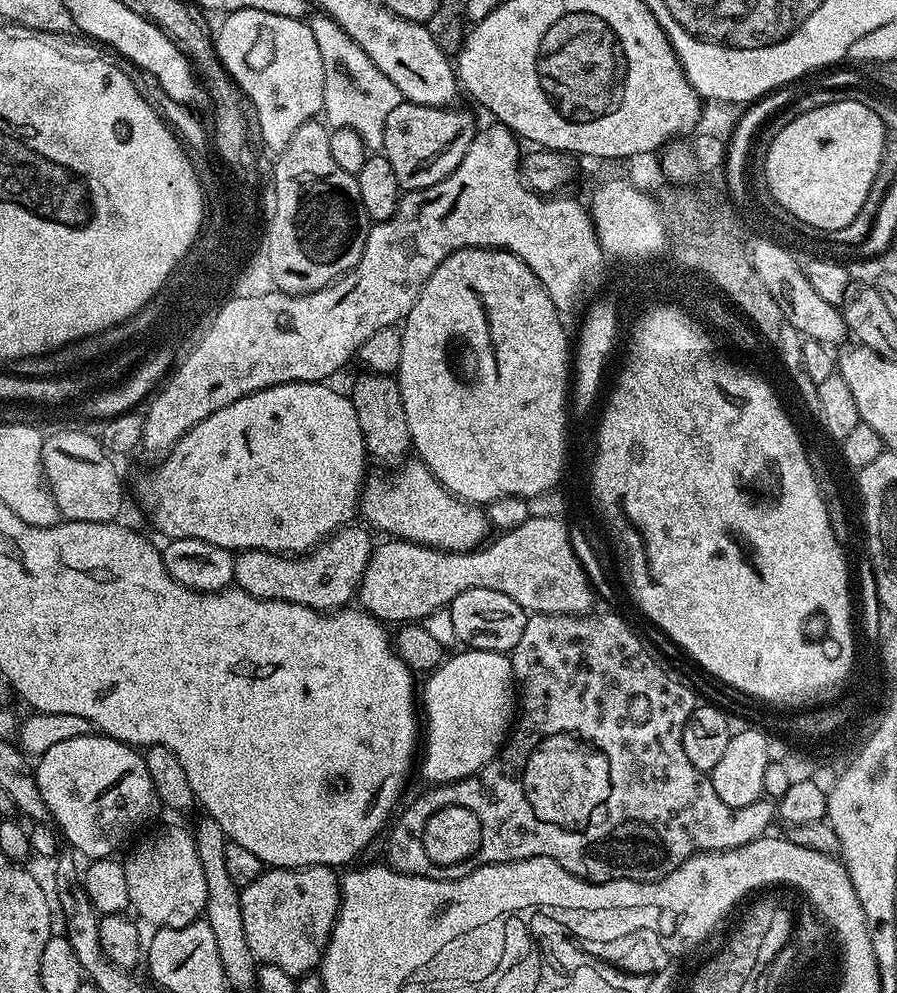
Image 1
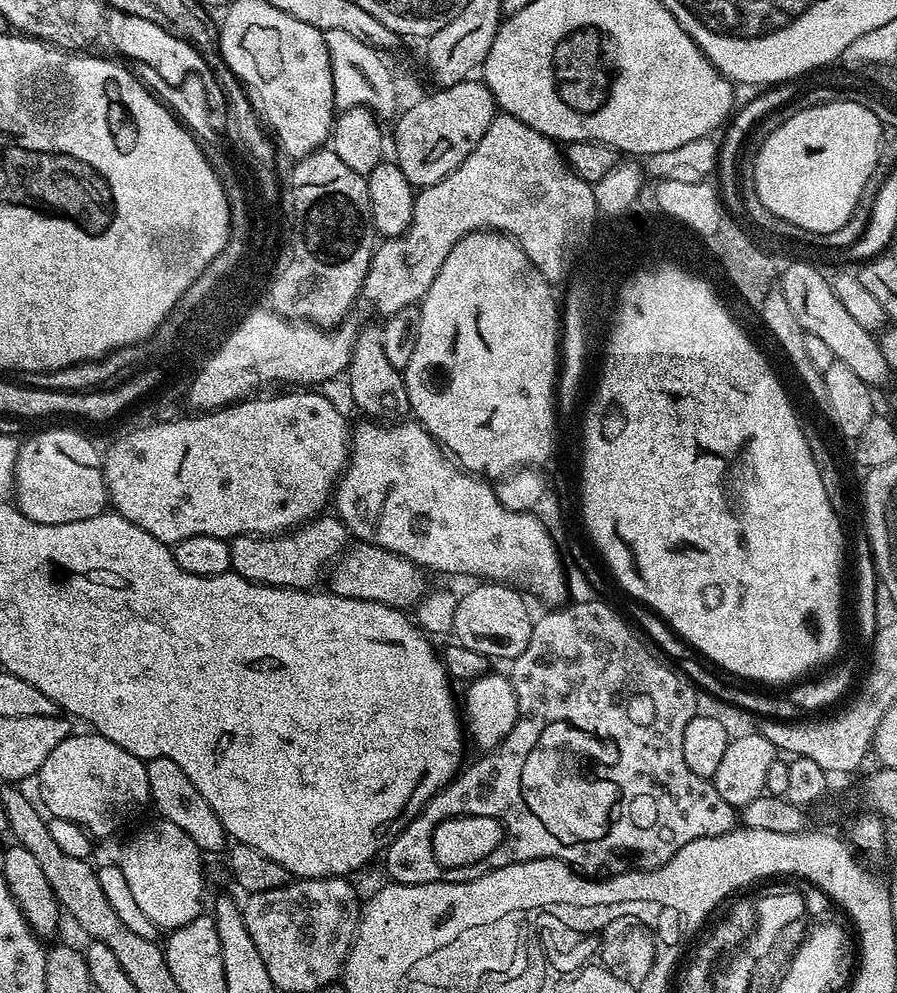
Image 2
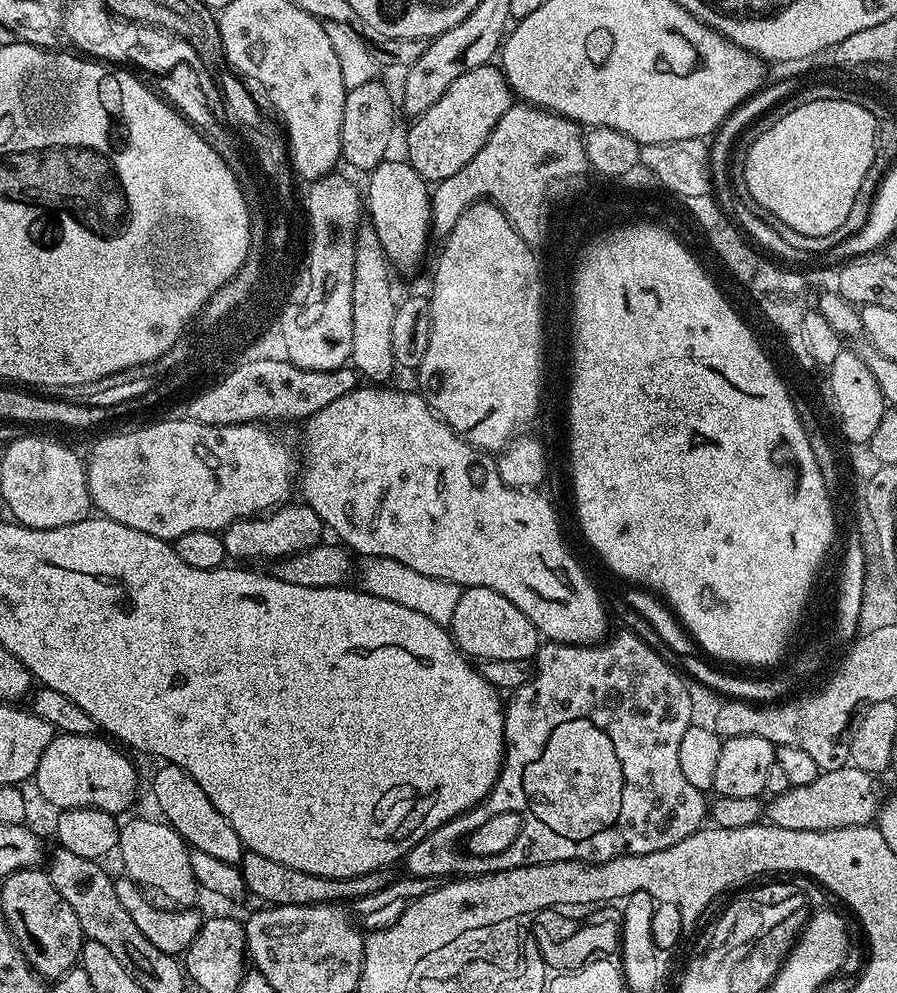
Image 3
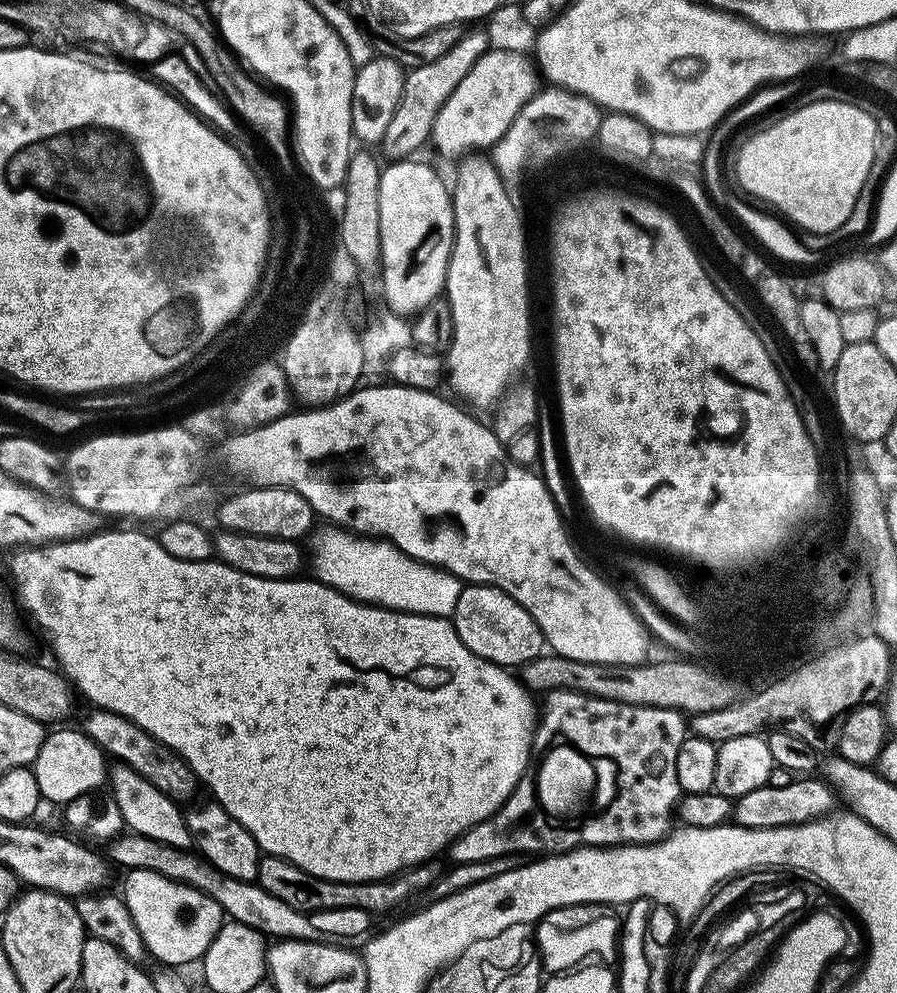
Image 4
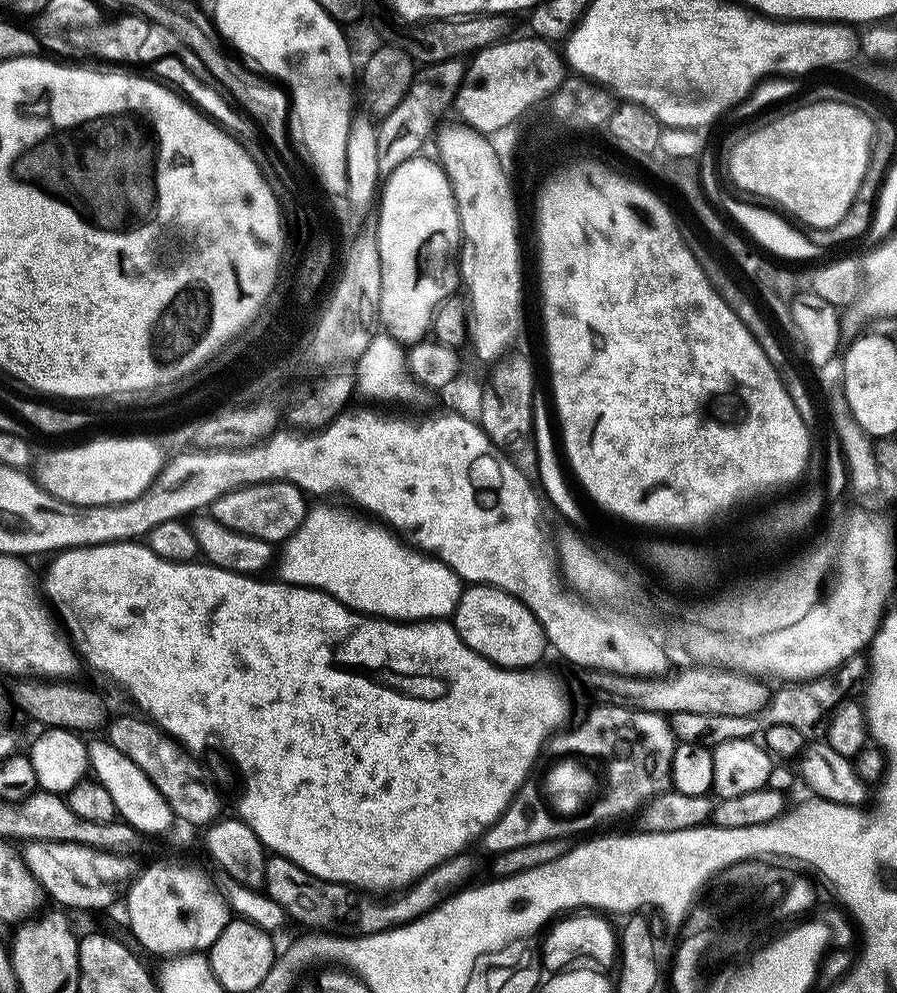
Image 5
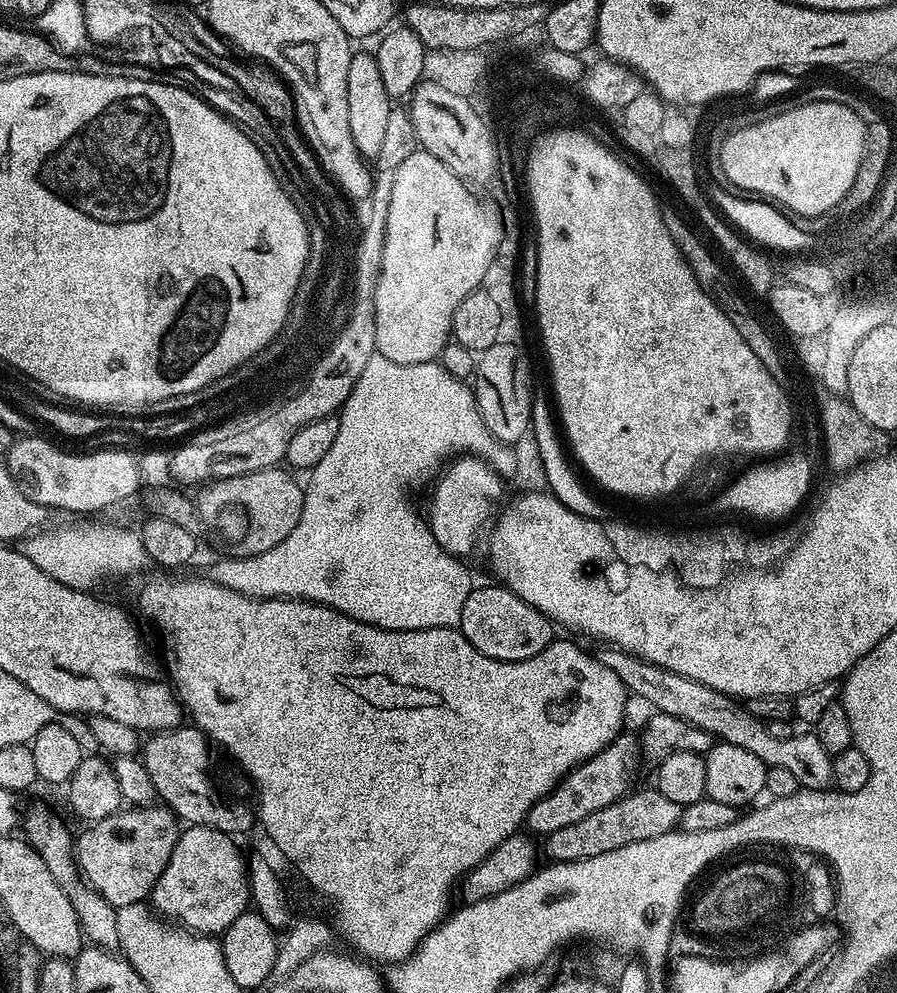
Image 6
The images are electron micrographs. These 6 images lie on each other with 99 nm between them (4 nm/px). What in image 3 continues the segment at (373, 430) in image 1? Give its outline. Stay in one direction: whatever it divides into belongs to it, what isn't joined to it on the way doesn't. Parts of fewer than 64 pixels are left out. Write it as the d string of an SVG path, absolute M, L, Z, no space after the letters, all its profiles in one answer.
M370 226L360 229L354 262L354 338L350 364L365 381L380 386L391 381L388 379L392 376L392 368L397 367L392 353L390 330L394 330L398 296L392 293L393 269L388 255L384 252L382 242L378 242L378 234Z

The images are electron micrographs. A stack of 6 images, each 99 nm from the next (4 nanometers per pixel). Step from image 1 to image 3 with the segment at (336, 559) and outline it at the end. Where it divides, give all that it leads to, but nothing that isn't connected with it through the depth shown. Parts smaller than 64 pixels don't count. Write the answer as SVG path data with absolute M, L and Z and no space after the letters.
M285 502L259 516L245 516L243 520L236 520L230 527L223 529L224 551L233 561L248 562L265 556L268 562L275 562L287 558L294 552L305 552L321 543L326 529L318 518L314 509L303 502Z

